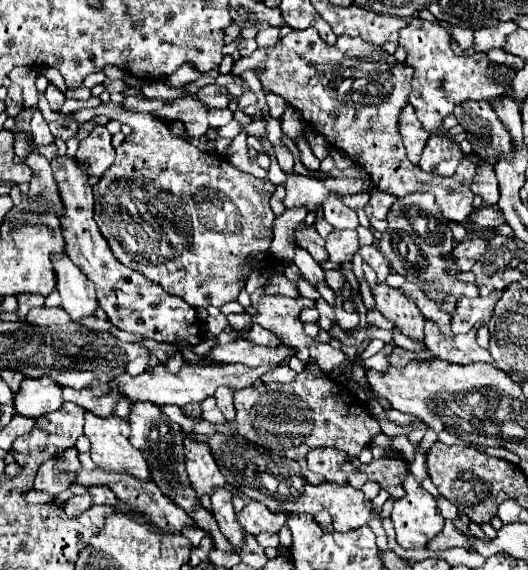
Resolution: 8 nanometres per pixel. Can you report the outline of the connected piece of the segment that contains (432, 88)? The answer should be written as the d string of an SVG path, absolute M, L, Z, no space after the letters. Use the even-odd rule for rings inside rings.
M415 17L401 31L399 45L405 47L407 59L405 63L413 67L413 91L409 95L409 103L413 105L417 119L423 123L423 129L429 135L437 135L441 131L443 119L453 113L453 109L469 99L495 99L507 91L511 81L505 75L499 75L499 63L493 63L487 53L473 55L455 55L451 49L449 35L443 27L433 23L423 23Z

